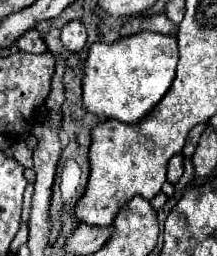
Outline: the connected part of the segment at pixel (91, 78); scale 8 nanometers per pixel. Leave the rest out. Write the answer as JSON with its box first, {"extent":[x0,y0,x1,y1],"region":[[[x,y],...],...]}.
{"extent":[82,32,178,124],"region":[[[138,32],[112,44],[96,42],[90,48],[82,80],[84,108],[100,120],[116,118],[126,124],[140,122],[172,86],[176,64],[178,42],[174,34],[166,36],[156,32]]]}

